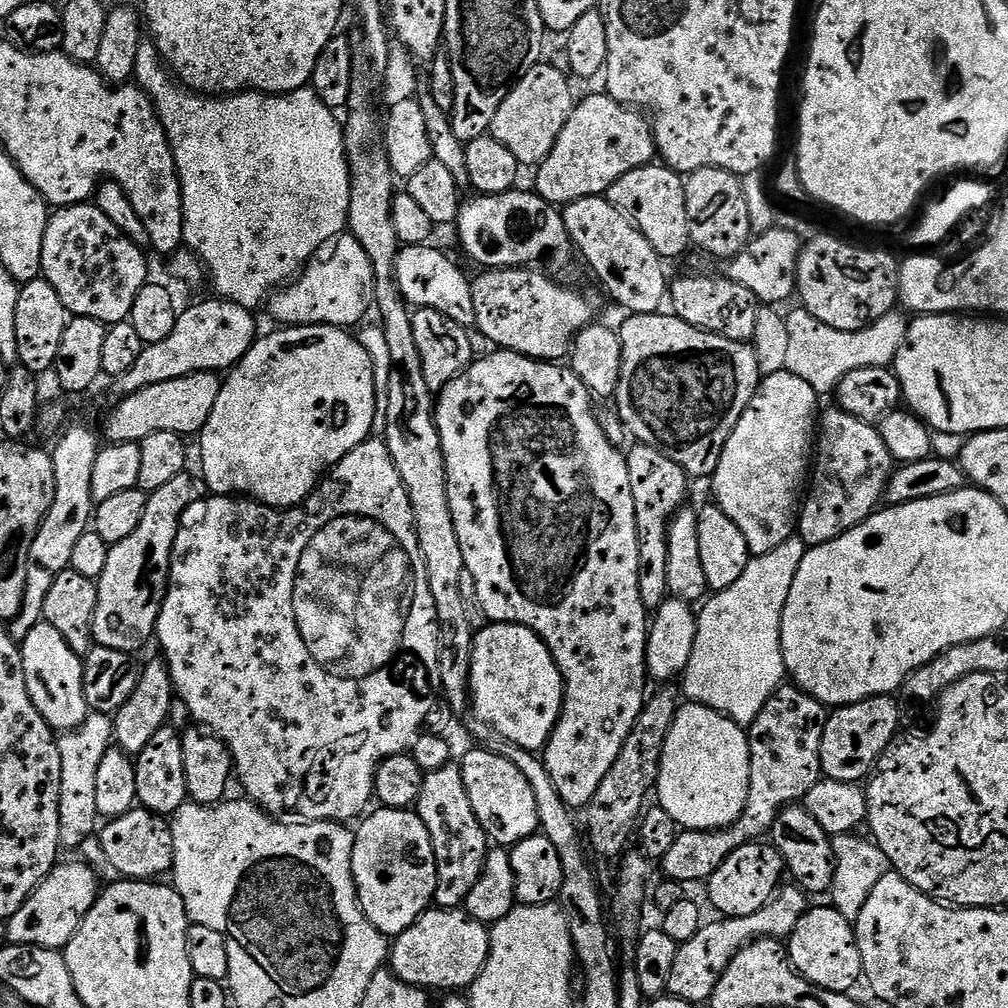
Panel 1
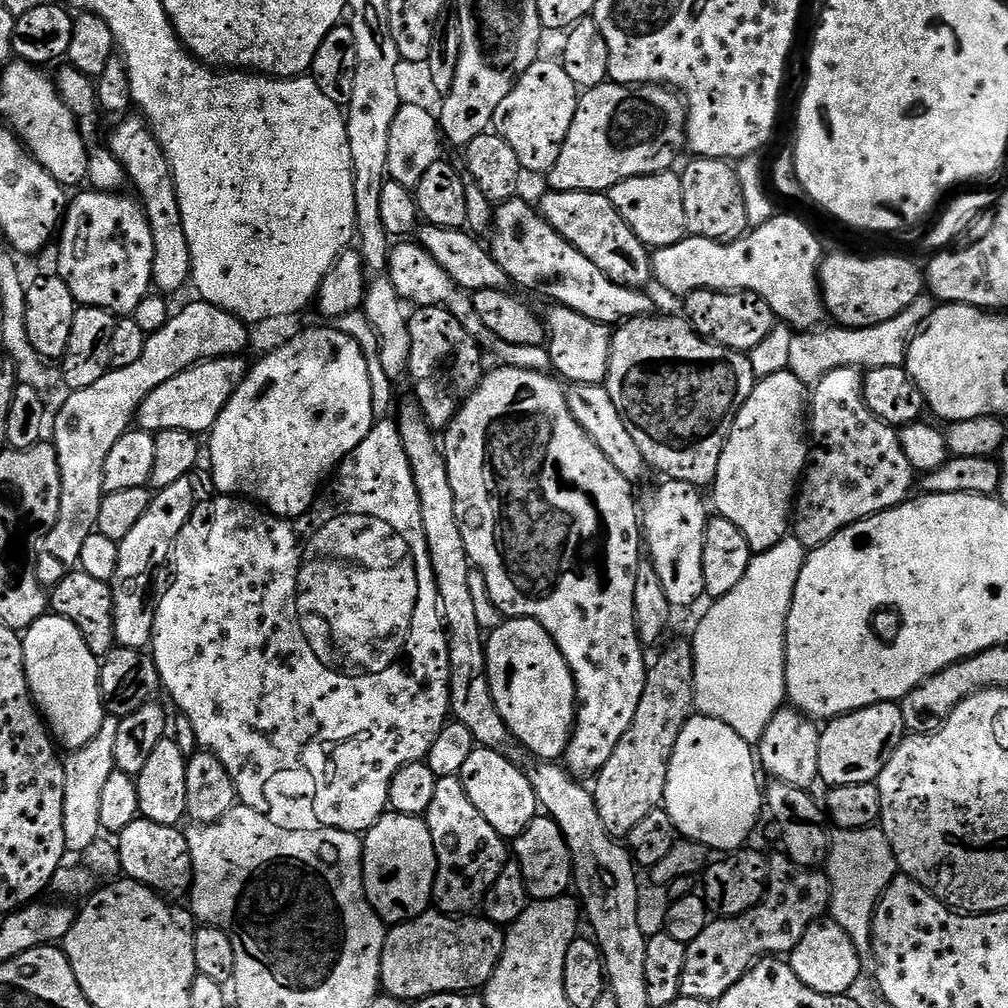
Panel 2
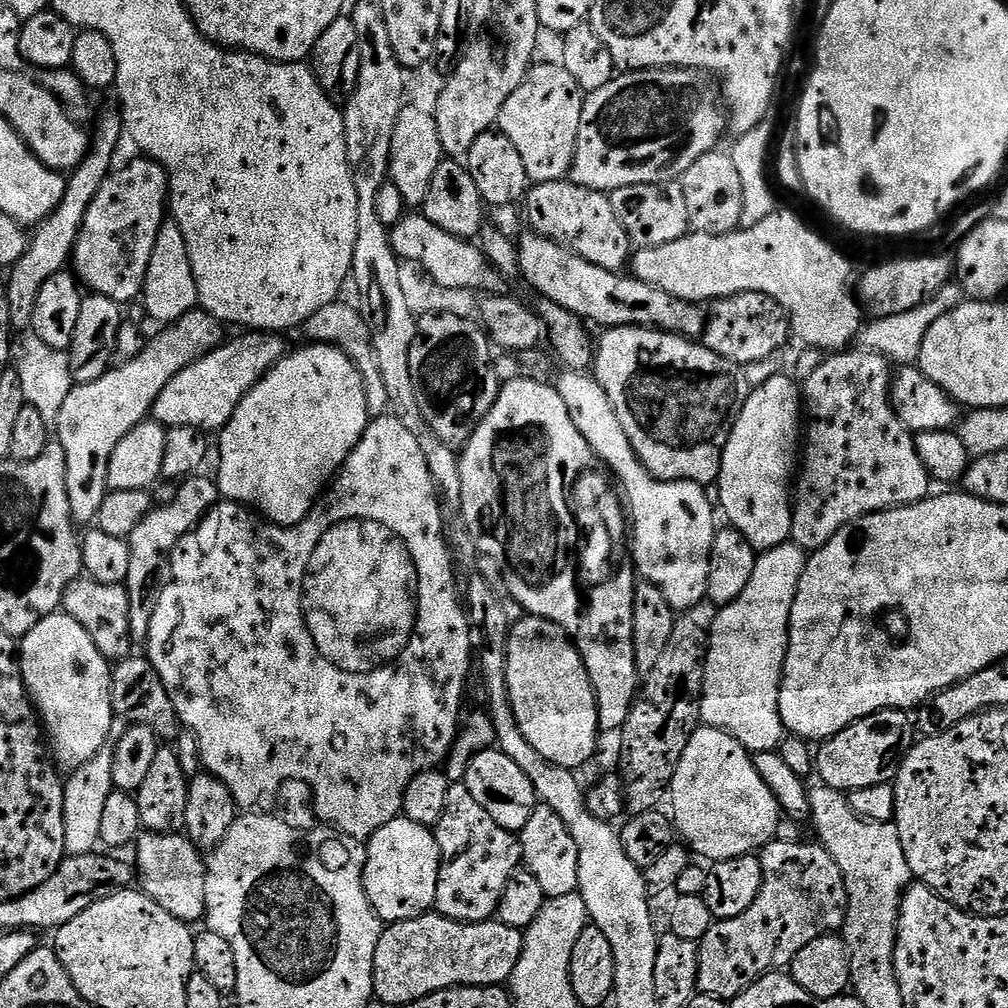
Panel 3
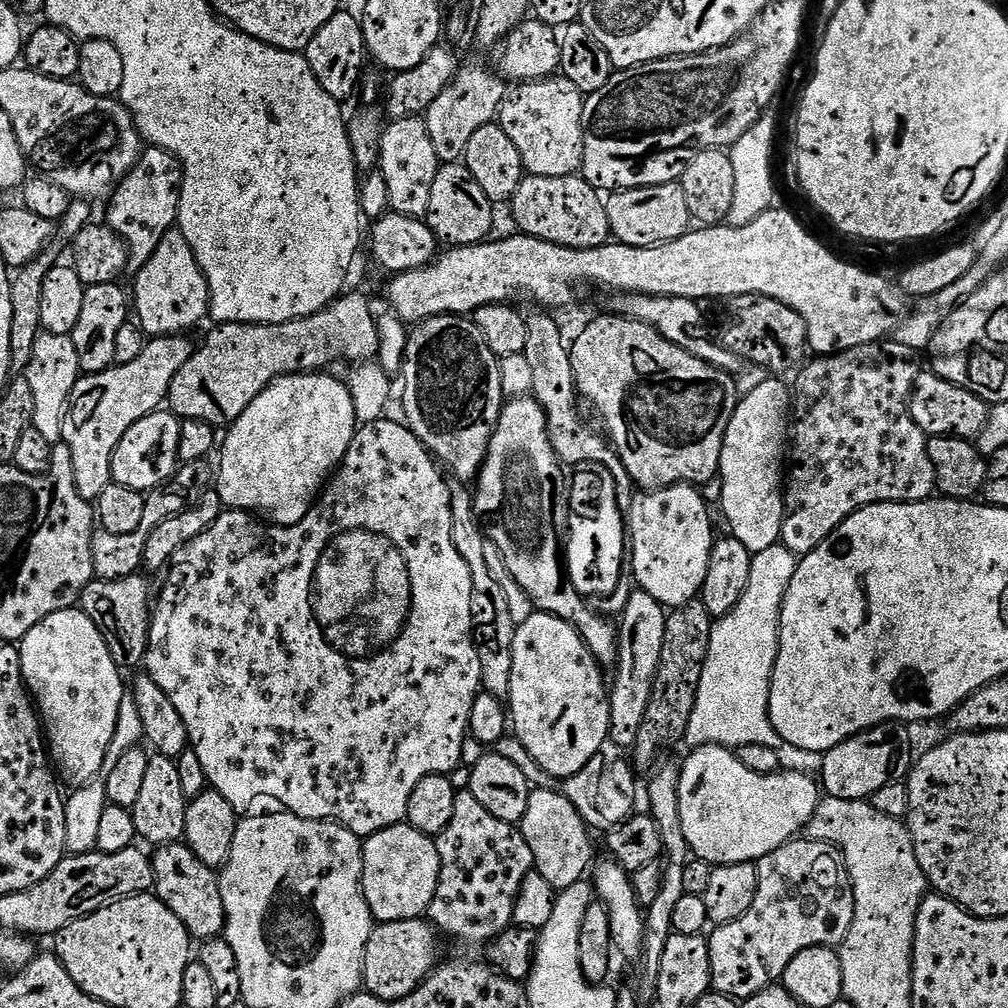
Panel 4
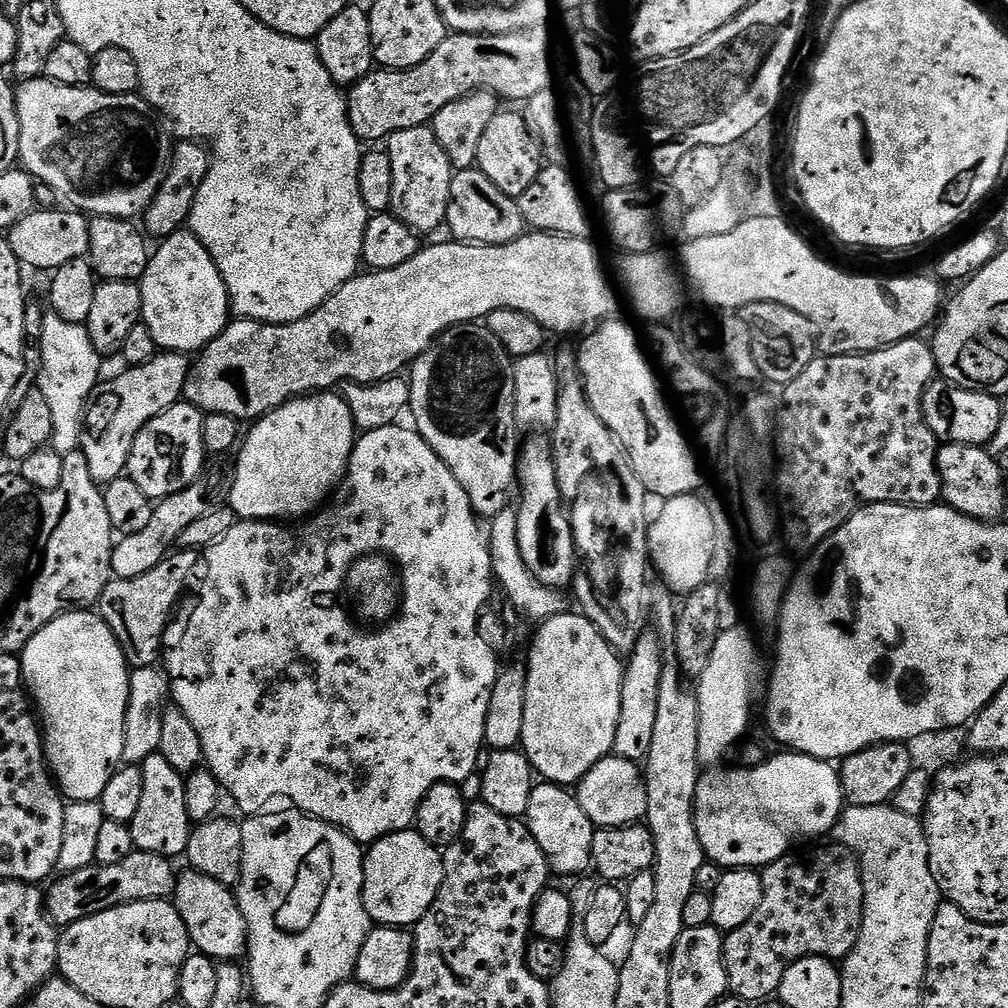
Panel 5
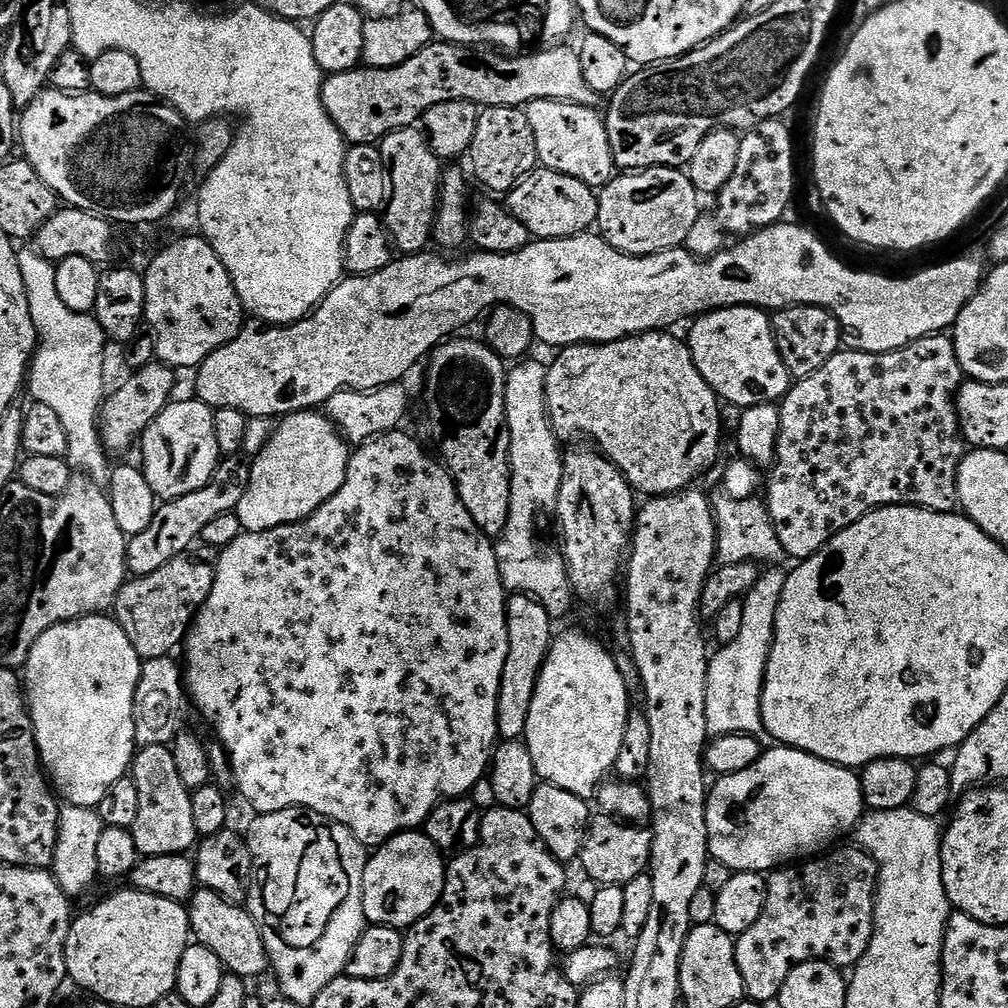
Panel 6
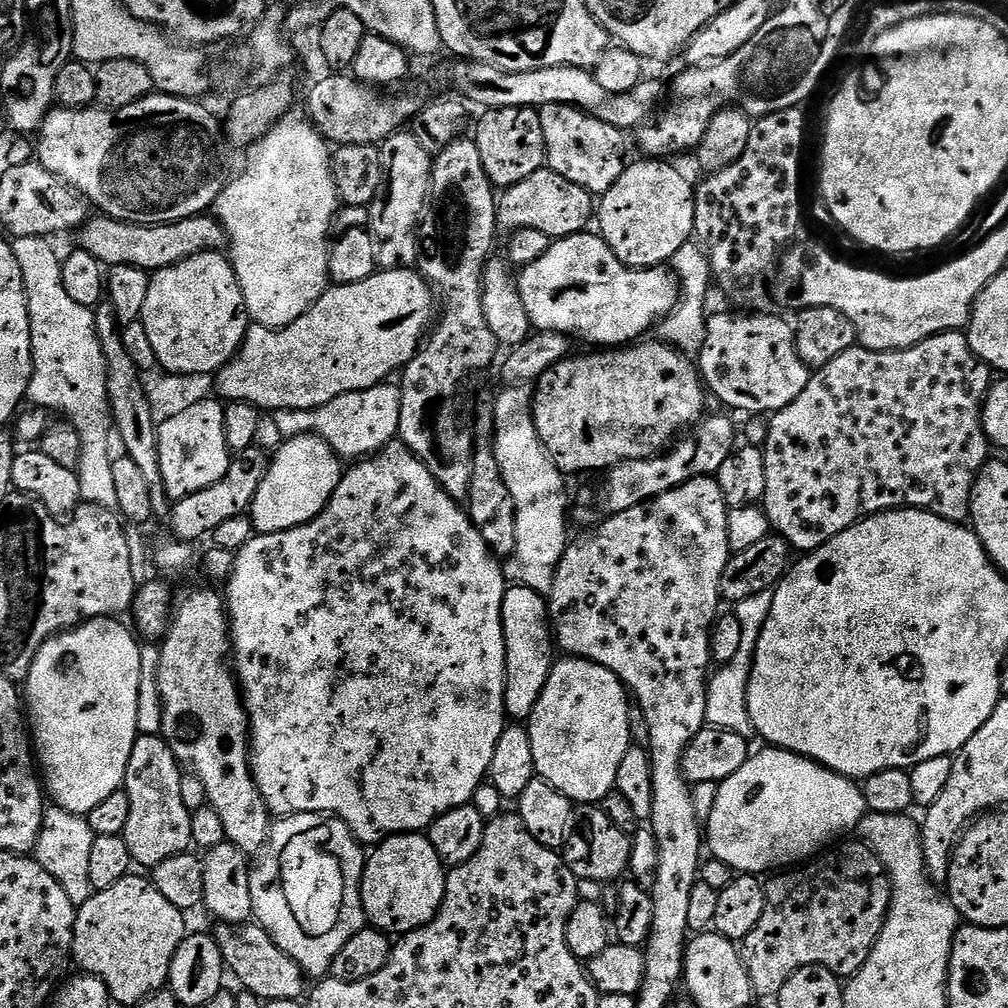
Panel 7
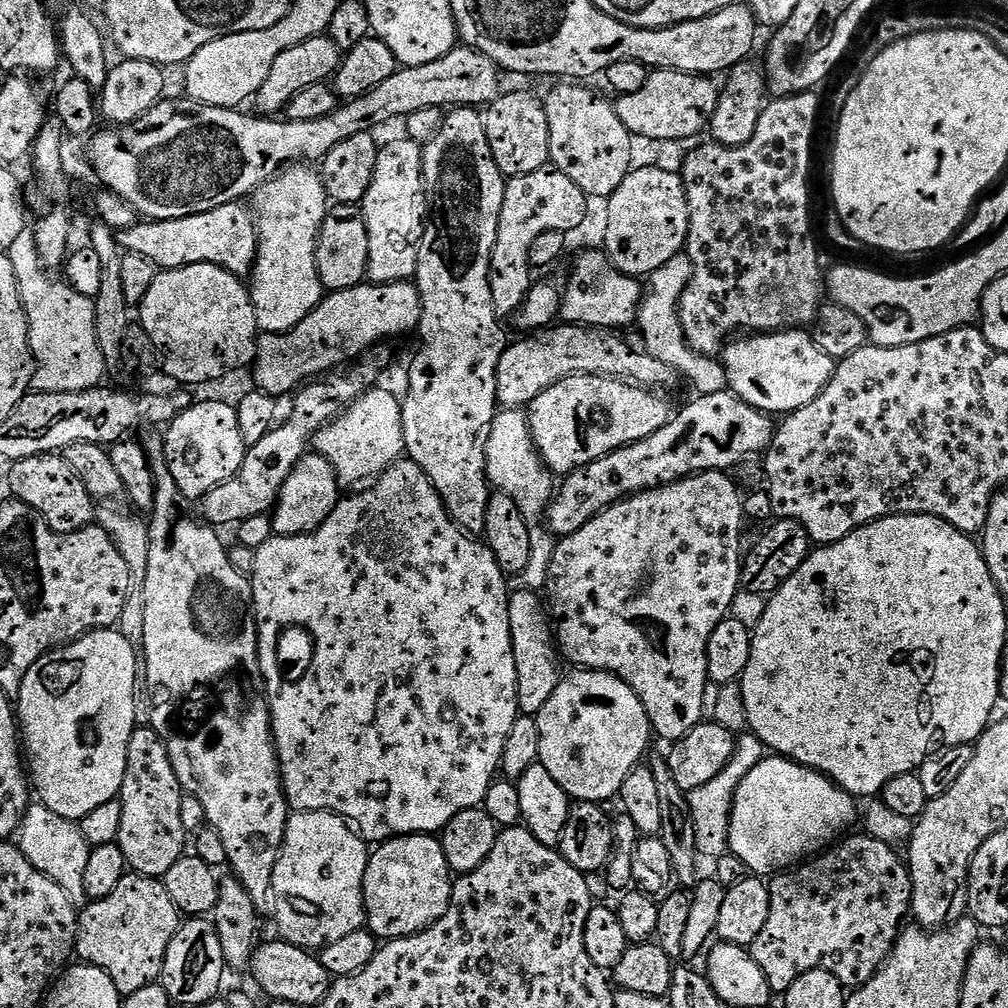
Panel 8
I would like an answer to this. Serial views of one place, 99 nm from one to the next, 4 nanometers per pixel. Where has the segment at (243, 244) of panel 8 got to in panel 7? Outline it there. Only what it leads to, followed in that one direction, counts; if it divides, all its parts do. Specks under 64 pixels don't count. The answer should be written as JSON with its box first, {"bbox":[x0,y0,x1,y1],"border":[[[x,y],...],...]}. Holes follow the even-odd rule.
{"bbox":[79,215,226,274],"border":[[[211,215],[191,216],[185,220],[179,220],[173,224],[127,224],[125,220],[109,220],[107,218],[89,219],[83,227],[79,229],[79,247],[85,252],[89,252],[101,266],[113,268],[114,266],[134,266],[143,268],[145,272],[151,274],[160,268],[169,268],[178,262],[182,262],[191,256],[197,256],[203,252],[220,252],[225,247],[226,237],[224,227],[219,220]]]}

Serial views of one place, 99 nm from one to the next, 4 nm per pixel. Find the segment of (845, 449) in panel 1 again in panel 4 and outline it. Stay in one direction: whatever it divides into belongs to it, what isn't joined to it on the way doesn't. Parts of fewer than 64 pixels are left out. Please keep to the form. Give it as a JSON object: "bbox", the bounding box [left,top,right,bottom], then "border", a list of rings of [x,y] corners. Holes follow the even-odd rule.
{"bbox":[780,338,937,558],"border":[[[888,338],[883,342],[854,346],[845,352],[836,352],[833,356],[816,356],[809,359],[799,369],[800,377],[796,380],[796,388],[794,384],[794,427],[790,432],[790,467],[786,472],[784,521],[780,531],[780,539],[784,547],[789,548],[796,557],[799,558],[813,552],[819,544],[826,542],[826,538],[830,538],[830,534],[834,534],[834,530],[838,530],[838,526],[842,526],[842,522],[846,522],[846,518],[850,518],[850,514],[854,514],[866,506],[871,504],[916,504],[919,500],[929,499],[937,491],[936,471],[930,462],[928,453],[929,437],[920,429],[918,422],[914,422],[910,411],[912,387],[916,384],[922,371],[919,358],[921,357],[918,352],[910,346],[897,344],[895,339]]]}

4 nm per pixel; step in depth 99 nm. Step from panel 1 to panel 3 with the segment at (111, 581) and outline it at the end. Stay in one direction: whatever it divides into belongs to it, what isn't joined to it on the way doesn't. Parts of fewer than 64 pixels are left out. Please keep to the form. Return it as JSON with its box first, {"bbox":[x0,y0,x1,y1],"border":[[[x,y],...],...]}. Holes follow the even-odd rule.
{"bbox":[126,474,221,642],"border":[[[193,474],[179,485],[176,497],[169,504],[153,507],[152,511],[138,522],[136,529],[130,537],[132,561],[130,562],[130,574],[126,581],[128,597],[130,598],[130,630],[133,641],[144,642],[148,639],[150,630],[150,618],[156,608],[155,599],[148,591],[152,588],[152,579],[160,567],[165,567],[166,561],[171,557],[178,542],[195,529],[200,519],[221,499],[220,490],[215,479],[212,480],[205,474]]]}

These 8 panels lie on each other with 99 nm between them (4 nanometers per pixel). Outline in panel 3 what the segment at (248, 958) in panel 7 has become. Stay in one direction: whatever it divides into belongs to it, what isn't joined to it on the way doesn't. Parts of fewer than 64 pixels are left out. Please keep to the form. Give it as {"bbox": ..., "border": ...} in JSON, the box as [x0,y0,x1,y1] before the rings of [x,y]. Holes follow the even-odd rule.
{"bbox":[134,832,208,921],"border":[[[175,832],[141,835],[135,848],[134,864],[138,869],[138,880],[144,883],[141,884],[143,891],[180,920],[203,921],[208,910],[206,906],[208,870],[201,849],[193,844],[187,835]]]}

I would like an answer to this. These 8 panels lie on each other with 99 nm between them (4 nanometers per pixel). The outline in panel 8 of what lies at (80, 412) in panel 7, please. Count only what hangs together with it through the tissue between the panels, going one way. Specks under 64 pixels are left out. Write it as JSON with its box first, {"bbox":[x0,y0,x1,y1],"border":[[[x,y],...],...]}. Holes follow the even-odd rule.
{"bbox":[6,230,106,393],"border":[[[27,230],[20,234],[19,237],[15,239],[14,244],[6,250],[6,255],[8,258],[8,263],[14,266],[14,276],[18,278],[18,286],[20,287],[20,301],[22,301],[24,304],[24,313],[28,316],[28,341],[32,347],[32,359],[34,361],[31,391],[33,393],[80,392],[90,391],[92,388],[101,387],[103,380],[100,379],[102,379],[103,376],[106,376],[106,369],[104,363],[104,355],[102,354],[102,350],[99,348],[99,342],[95,332],[95,306],[93,297],[78,294],[63,279],[55,280],[55,278],[51,276],[53,273],[49,271],[49,269],[40,258],[39,248],[36,245],[36,236],[32,230]]]}

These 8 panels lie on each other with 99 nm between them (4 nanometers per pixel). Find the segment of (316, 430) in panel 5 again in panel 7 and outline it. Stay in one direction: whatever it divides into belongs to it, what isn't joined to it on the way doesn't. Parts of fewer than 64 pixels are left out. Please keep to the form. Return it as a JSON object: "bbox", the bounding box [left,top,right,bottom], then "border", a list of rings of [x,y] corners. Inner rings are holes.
{"bbox":[252,436,342,534],"border":[[[320,436],[290,437],[280,445],[272,465],[267,465],[258,494],[252,500],[252,526],[260,534],[285,532],[310,522],[328,505],[340,484],[342,460]]]}

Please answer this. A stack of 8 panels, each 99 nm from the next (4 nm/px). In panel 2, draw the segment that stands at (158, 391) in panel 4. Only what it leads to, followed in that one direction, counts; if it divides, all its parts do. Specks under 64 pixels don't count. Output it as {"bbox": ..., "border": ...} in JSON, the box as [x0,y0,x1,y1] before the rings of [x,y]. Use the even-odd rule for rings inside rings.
{"bbox":[44,299,249,566],"border":[[[197,299],[196,304],[188,304],[180,313],[169,315],[166,326],[162,330],[151,333],[142,350],[142,358],[133,362],[131,366],[112,368],[105,376],[98,378],[94,386],[78,388],[67,393],[64,405],[56,416],[56,421],[50,424],[50,440],[56,446],[58,454],[58,470],[62,478],[62,490],[58,502],[58,514],[51,528],[47,529],[44,540],[44,548],[60,564],[64,566],[79,565],[82,545],[86,538],[96,531],[98,522],[98,506],[102,506],[104,491],[104,471],[106,470],[106,454],[114,450],[114,442],[122,438],[124,433],[133,427],[136,411],[150,393],[162,382],[170,382],[178,374],[182,374],[187,368],[195,364],[202,364],[205,360],[218,360],[230,356],[239,356],[249,347],[248,327],[243,320],[222,310],[218,306],[208,304],[206,301]]]}

